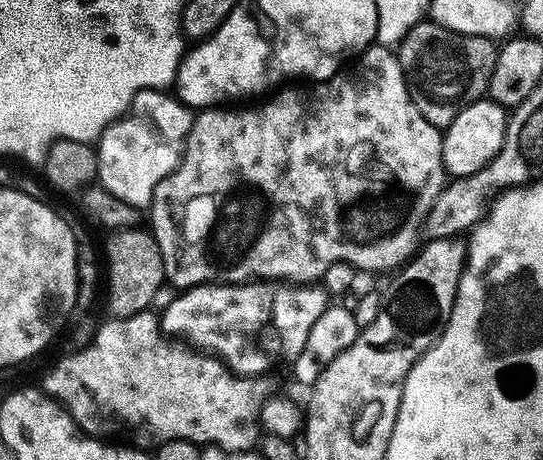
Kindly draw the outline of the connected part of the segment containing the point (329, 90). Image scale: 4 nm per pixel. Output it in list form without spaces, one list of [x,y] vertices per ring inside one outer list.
[[[369,44],[343,71],[307,87],[309,89],[281,88],[265,100],[269,100],[265,105],[256,105],[253,109],[208,107],[195,114],[188,140],[184,142],[180,164],[170,175],[166,175],[166,179],[162,179],[162,183],[158,183],[150,206],[150,232],[161,249],[164,276],[169,286],[177,285],[175,288],[183,291],[193,289],[196,285],[243,283],[253,279],[287,279],[292,283],[316,283],[323,278],[330,266],[339,261],[353,265],[357,271],[364,272],[365,269],[368,273],[380,273],[383,269],[399,270],[417,252],[428,210],[446,184],[442,163],[444,138],[441,130],[433,127],[410,99],[399,56],[389,46]]]

